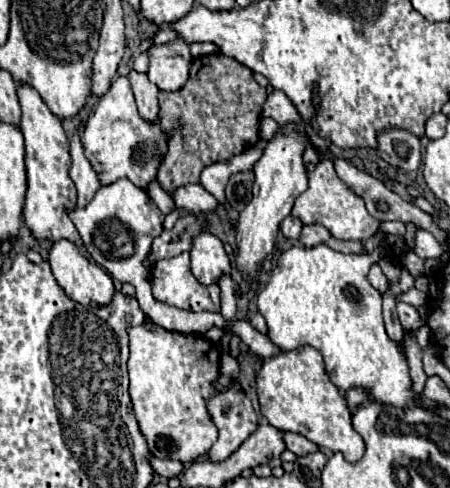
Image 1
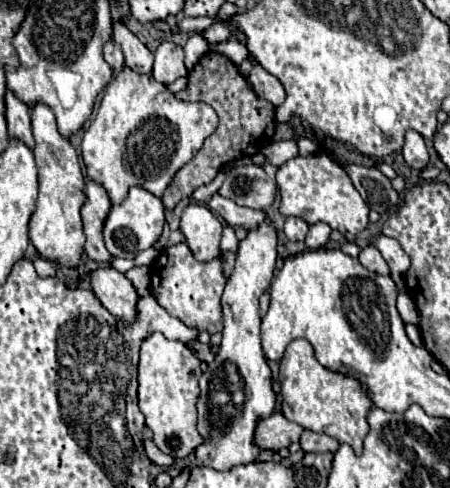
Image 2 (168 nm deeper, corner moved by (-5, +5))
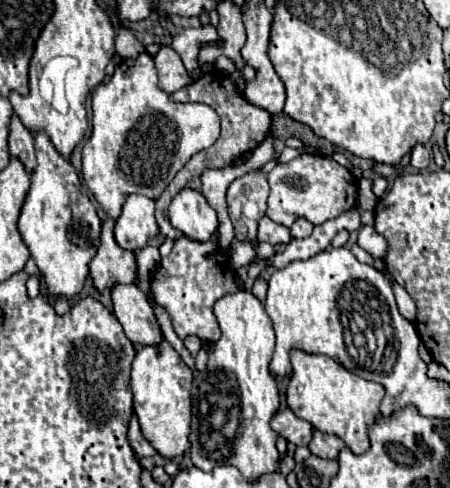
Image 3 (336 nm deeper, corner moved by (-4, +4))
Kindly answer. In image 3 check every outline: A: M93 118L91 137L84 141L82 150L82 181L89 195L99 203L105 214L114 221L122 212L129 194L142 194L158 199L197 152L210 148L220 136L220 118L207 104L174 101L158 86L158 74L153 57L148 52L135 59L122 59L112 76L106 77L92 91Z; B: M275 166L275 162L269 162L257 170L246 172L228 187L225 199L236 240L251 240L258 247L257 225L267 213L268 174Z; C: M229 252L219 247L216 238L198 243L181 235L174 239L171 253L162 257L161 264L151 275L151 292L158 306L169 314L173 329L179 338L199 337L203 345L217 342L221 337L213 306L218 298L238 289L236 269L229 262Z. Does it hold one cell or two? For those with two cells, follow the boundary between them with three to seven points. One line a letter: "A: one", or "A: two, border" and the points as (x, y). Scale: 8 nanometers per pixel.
A: one
B: one
C: one

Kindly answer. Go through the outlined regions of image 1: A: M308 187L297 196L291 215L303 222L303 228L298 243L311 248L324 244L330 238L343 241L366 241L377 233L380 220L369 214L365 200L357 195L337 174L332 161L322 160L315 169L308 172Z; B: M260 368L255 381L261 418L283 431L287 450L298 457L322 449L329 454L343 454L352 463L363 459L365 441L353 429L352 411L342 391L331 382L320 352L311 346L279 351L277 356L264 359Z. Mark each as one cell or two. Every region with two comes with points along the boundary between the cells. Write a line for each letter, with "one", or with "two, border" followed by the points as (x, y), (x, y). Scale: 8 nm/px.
A: two, border (303, 225), (318, 223), (332, 237)
B: two, border (283, 432), (293, 431), (300, 433), (320, 448)

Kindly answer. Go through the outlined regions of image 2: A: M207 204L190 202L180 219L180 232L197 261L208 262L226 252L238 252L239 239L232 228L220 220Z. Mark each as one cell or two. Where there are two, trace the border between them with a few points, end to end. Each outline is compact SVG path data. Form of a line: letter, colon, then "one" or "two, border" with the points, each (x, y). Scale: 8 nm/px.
A: two, border (223, 222), (219, 243), (221, 253)

